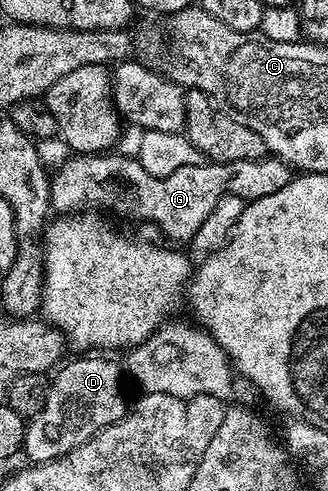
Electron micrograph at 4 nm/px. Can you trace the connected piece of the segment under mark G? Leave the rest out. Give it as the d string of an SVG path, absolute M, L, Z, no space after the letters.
M105 151L95 155L69 156L51 174L50 195L52 209L57 214L109 209L120 217L157 225L172 240L169 242L188 243L196 233L197 224L210 219L214 207L218 207L218 199L227 193L238 195L245 203L266 199L266 195L282 191L293 176L291 165L275 155L265 155L258 159L208 161L202 165L178 167L178 171L165 177L152 177L137 158L126 157L119 151Z

